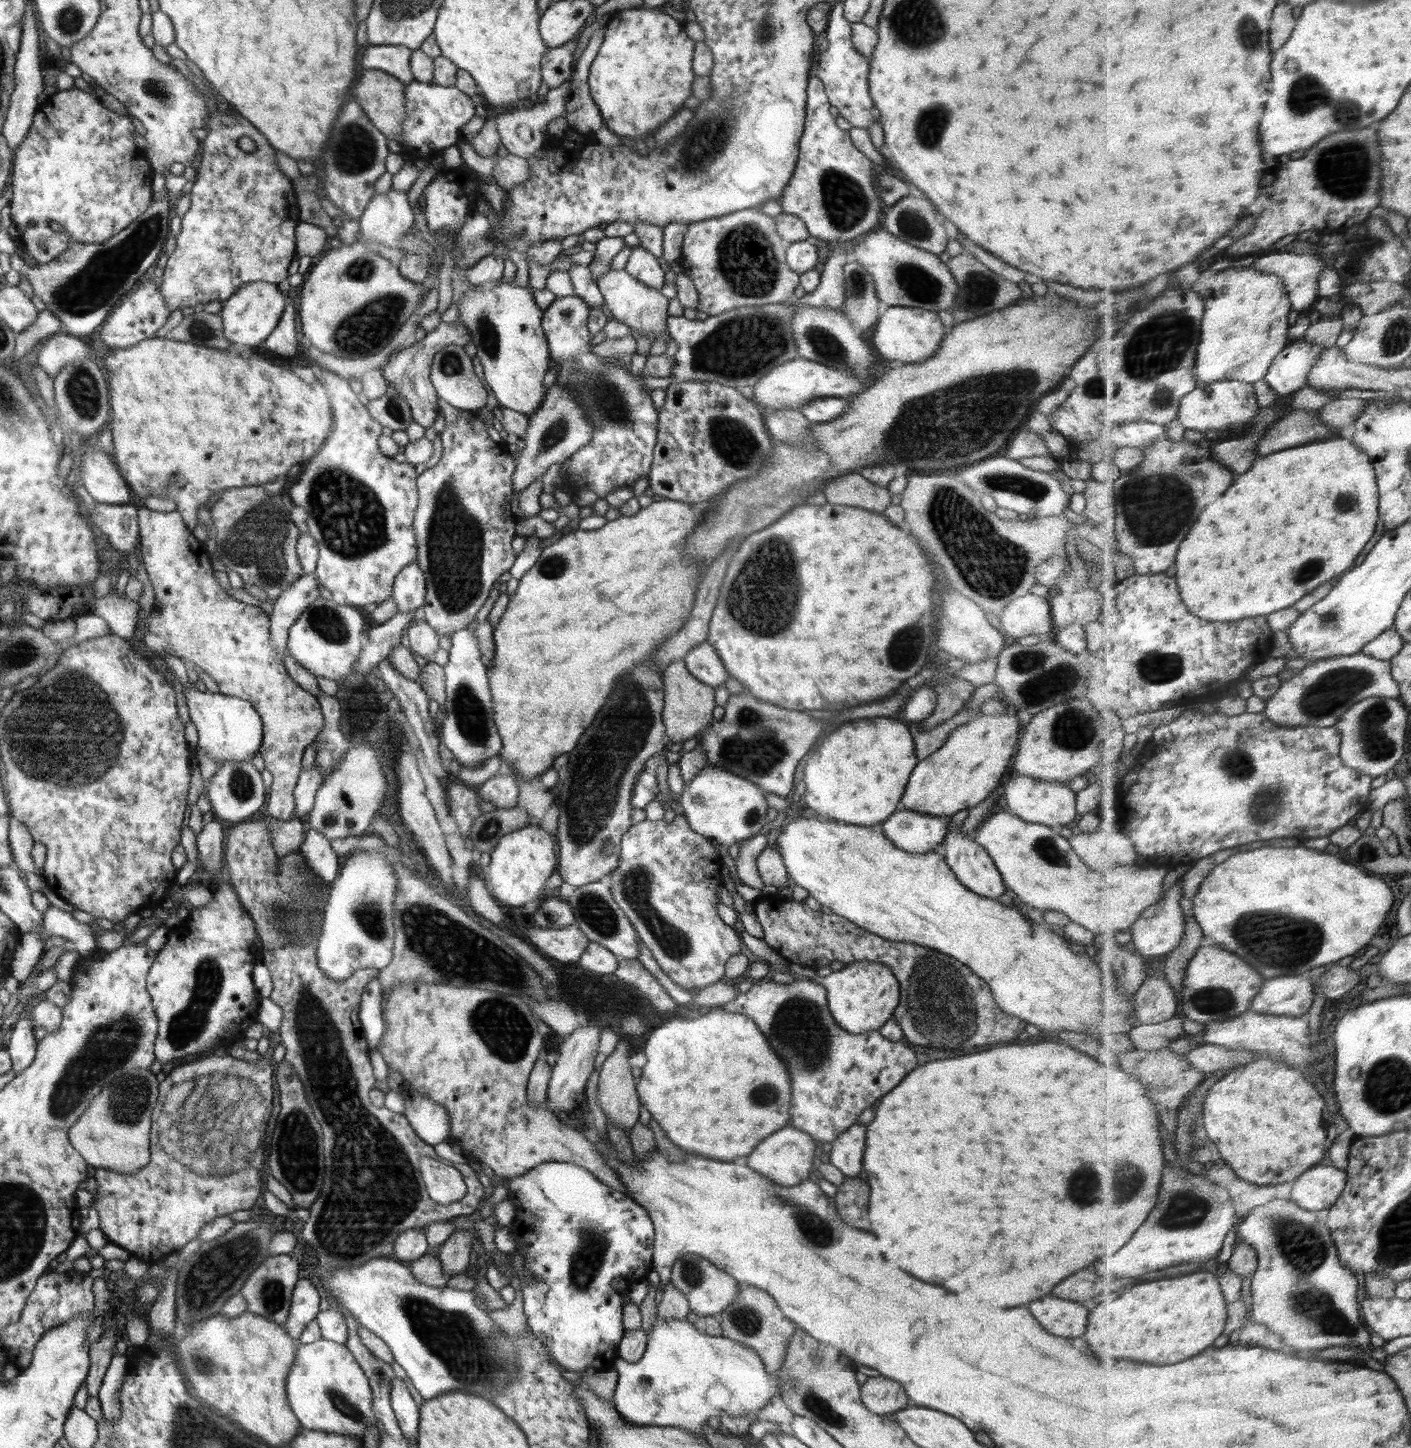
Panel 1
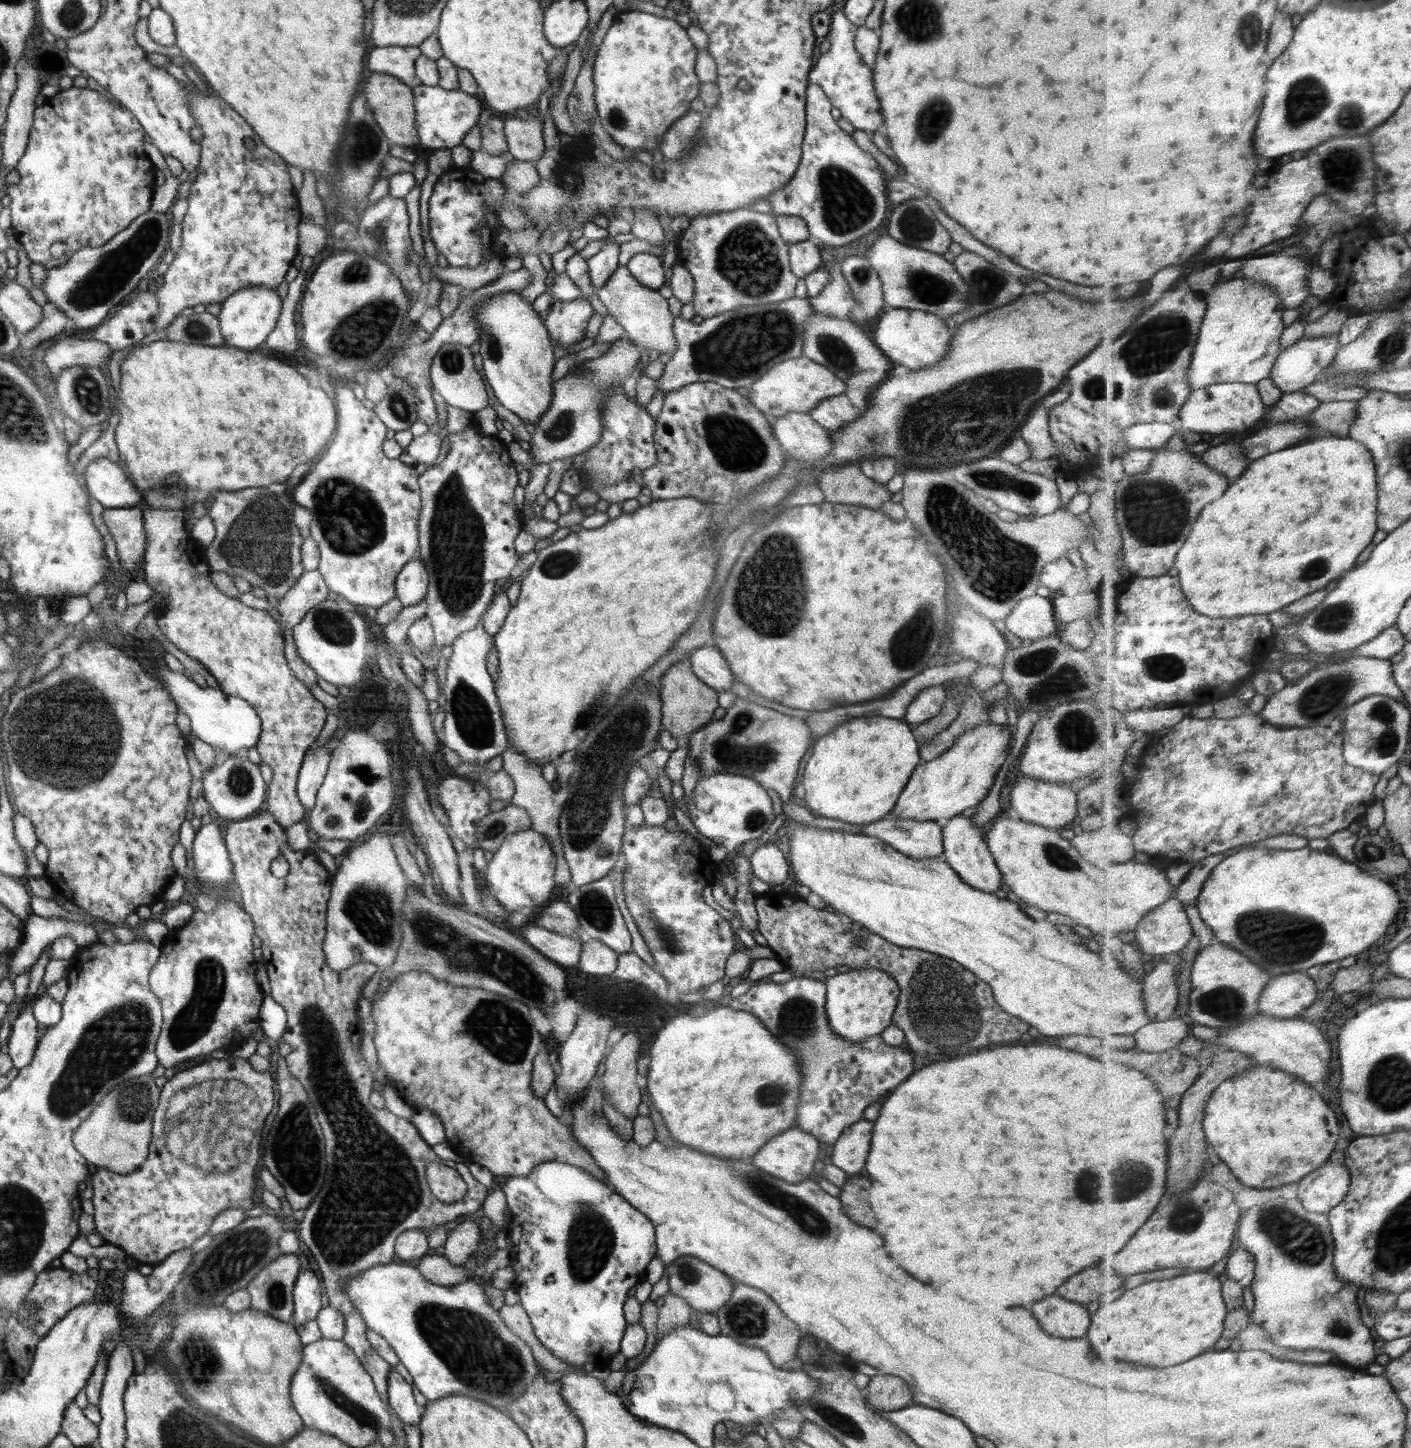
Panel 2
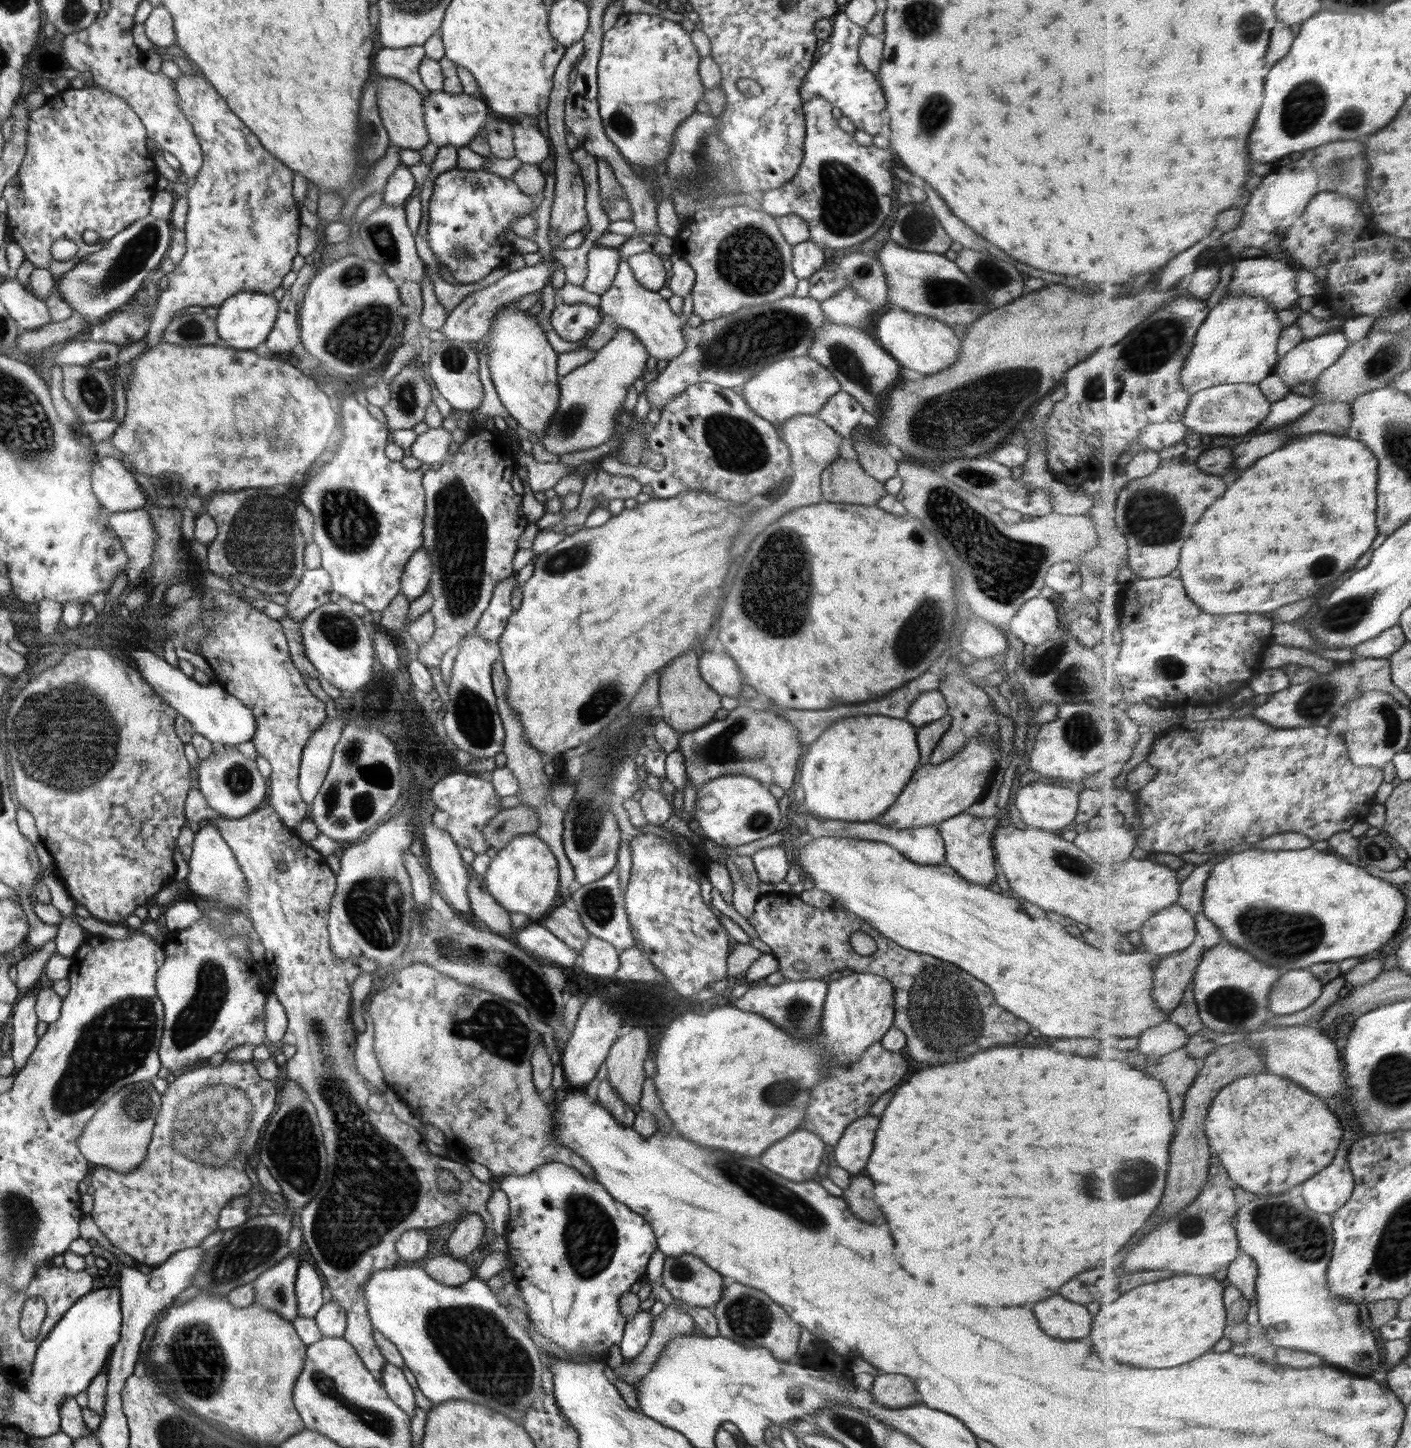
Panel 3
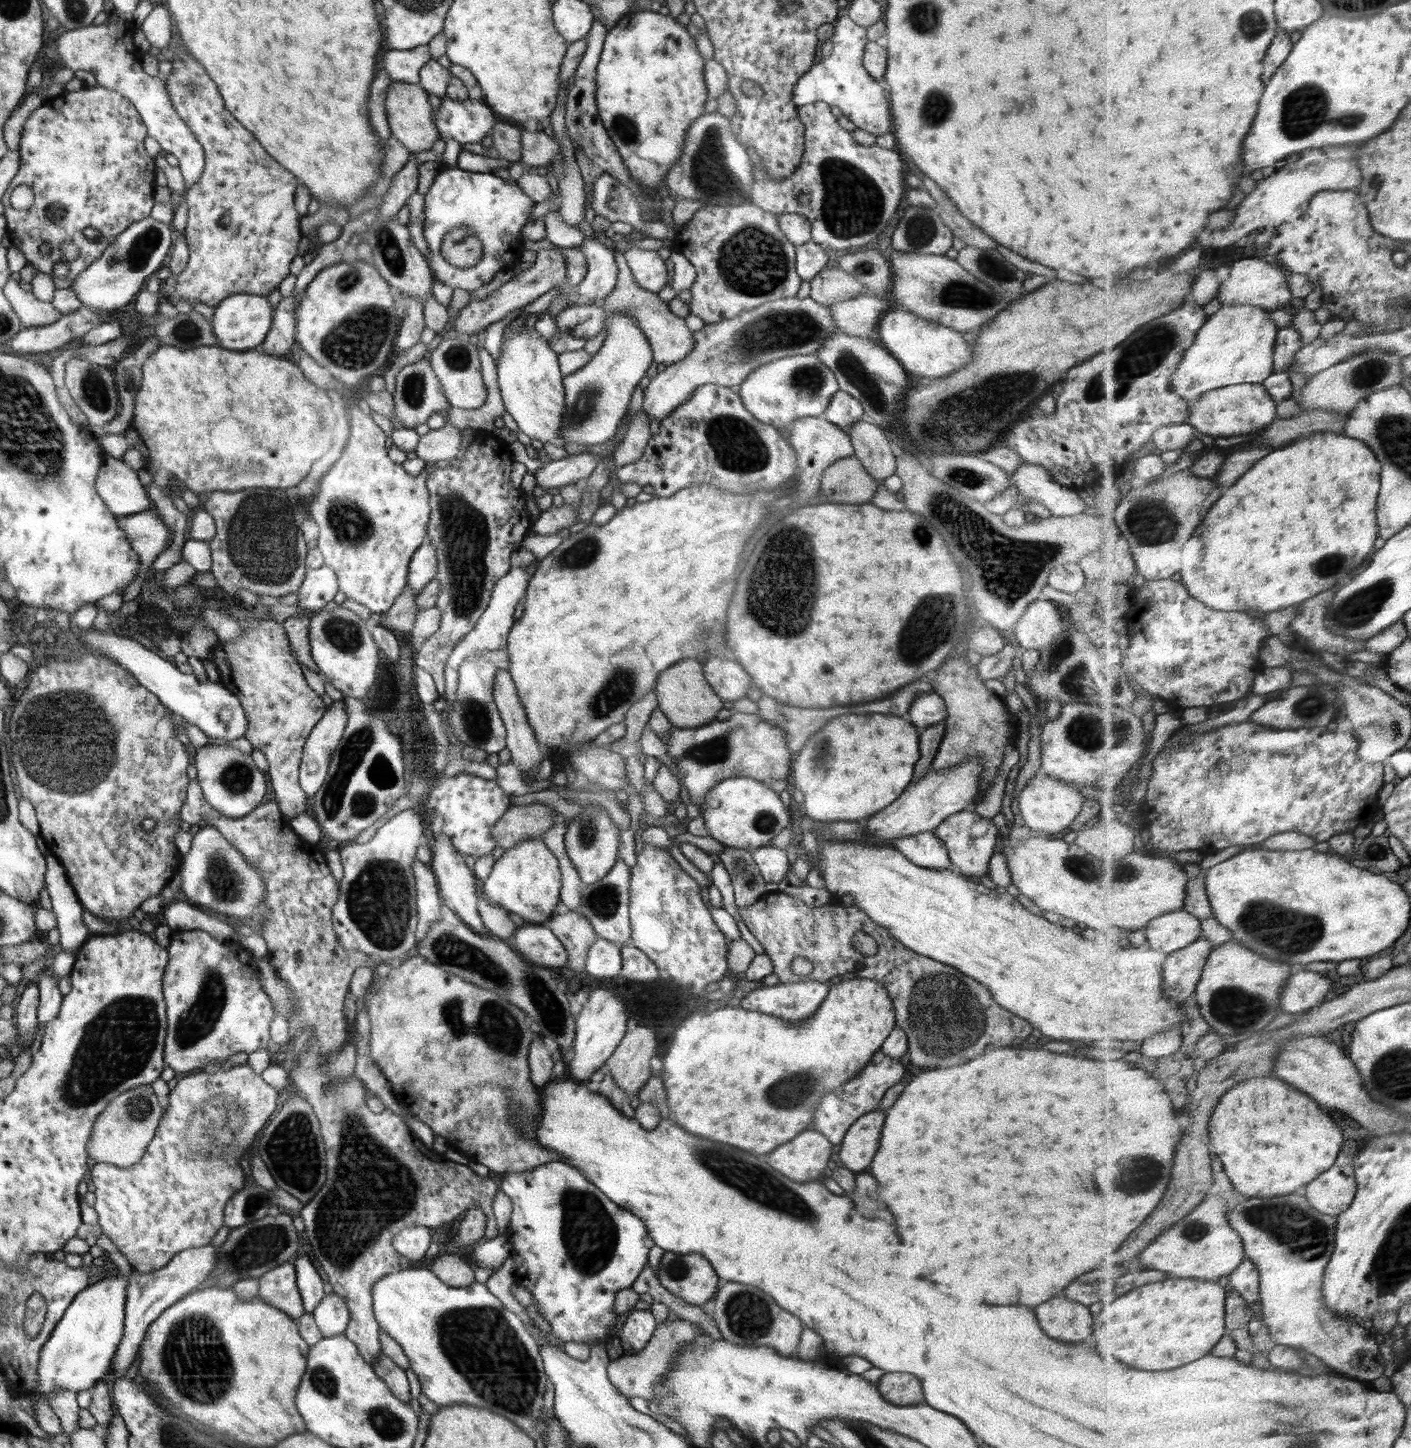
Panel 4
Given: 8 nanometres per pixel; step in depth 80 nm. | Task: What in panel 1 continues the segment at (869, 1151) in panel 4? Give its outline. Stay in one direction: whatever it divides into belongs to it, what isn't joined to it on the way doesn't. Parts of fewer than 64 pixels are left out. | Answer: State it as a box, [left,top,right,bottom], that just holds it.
[830,1122,866,1178]

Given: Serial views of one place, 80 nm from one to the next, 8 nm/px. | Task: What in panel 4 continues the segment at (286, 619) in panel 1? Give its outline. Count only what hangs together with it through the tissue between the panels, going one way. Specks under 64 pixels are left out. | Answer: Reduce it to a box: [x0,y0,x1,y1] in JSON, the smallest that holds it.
[297,566,338,615]

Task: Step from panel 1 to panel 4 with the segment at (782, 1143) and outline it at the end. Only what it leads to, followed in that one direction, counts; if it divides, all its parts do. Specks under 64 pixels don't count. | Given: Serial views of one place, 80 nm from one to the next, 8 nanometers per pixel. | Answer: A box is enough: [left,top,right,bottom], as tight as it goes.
[768,1130,832,1182]

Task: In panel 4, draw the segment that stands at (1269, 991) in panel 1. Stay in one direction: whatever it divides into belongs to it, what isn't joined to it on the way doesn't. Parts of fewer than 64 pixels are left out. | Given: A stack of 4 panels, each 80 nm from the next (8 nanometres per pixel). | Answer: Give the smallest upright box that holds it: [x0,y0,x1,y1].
[1281,970,1334,1014]

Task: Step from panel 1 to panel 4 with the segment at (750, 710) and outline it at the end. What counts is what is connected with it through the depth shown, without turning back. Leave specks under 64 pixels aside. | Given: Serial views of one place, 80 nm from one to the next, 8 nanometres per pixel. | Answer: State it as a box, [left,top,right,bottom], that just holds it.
[665,711,792,810]

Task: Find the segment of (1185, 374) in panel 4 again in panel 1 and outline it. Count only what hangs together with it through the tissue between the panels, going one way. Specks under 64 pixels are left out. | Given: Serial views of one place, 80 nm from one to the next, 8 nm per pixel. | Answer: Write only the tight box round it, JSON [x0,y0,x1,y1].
[1188,265,1293,386]

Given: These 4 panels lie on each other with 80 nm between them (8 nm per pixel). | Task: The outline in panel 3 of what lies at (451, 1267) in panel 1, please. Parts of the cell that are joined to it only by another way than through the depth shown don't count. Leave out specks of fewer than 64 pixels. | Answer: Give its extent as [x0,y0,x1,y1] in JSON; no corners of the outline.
[447,1213,485,1260]

